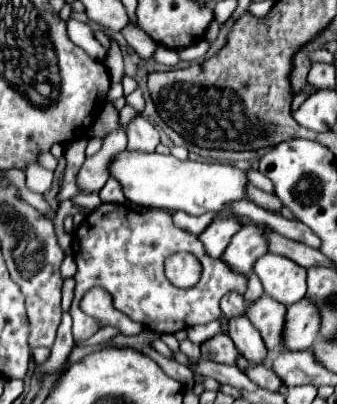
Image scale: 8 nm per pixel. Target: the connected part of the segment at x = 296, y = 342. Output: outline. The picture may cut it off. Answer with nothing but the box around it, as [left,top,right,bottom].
[284,297,320,349]

